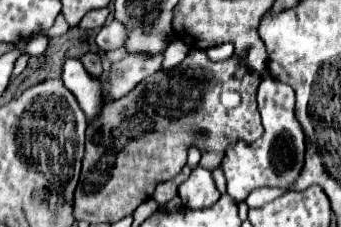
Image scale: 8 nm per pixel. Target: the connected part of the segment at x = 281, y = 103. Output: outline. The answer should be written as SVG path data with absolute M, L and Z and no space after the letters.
M263 79L257 89L257 103L265 127L263 137L251 147L243 141L231 143L221 161L227 179L227 193L233 195L233 199L245 199L253 189L261 187L291 189L305 165L305 135L295 117L295 91L279 81Z

